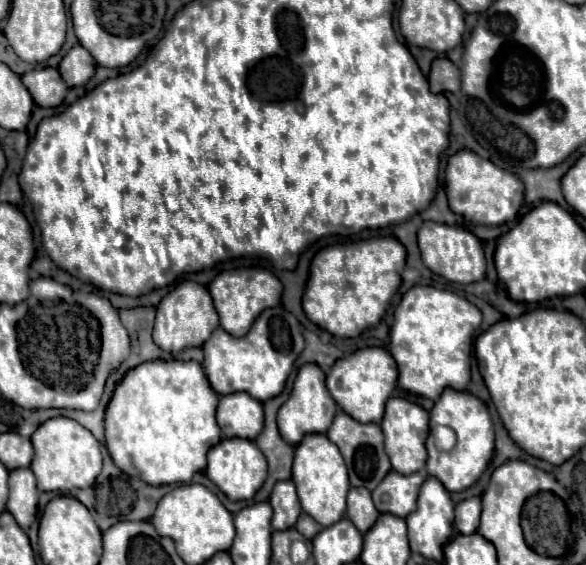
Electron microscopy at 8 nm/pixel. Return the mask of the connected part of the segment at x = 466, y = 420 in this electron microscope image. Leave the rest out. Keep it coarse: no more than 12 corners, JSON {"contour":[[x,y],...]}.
{"contour":[[444,389],[430,425],[454,429],[440,451],[428,437],[428,475],[448,491],[478,481],[494,453],[486,405]]}

